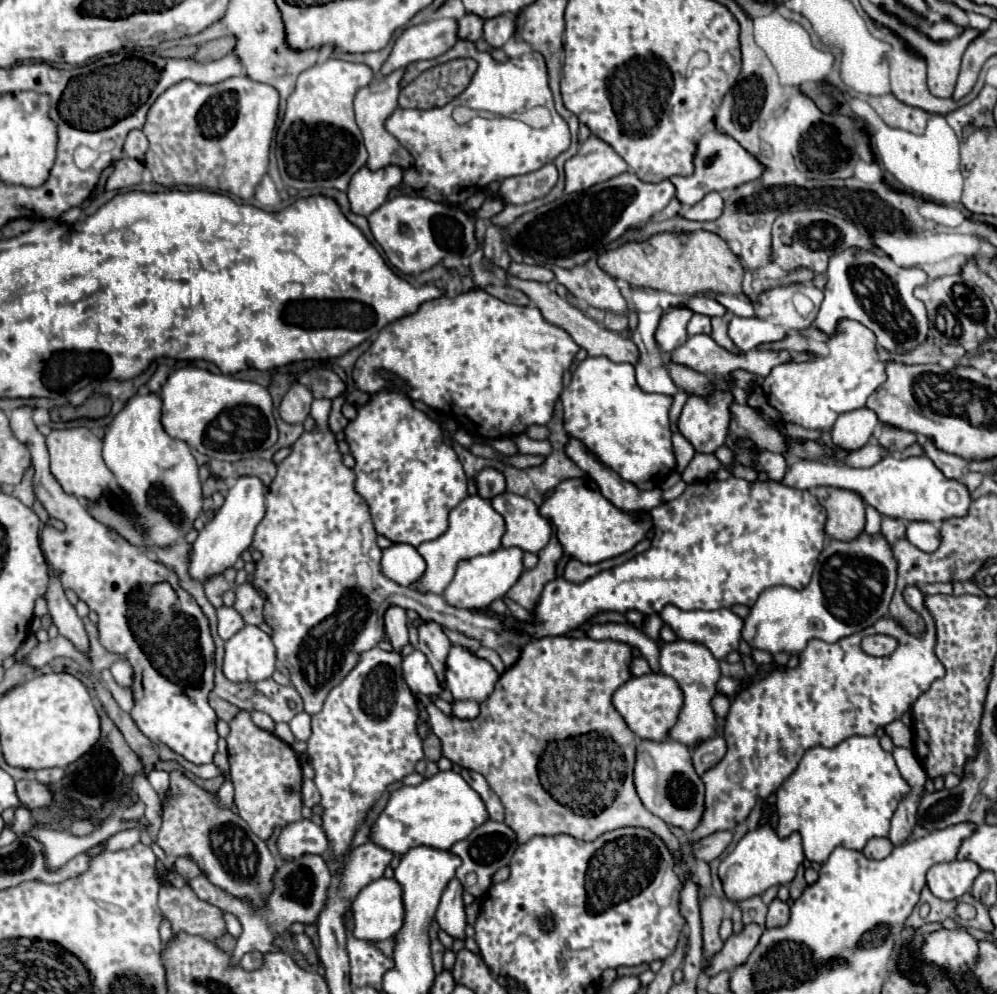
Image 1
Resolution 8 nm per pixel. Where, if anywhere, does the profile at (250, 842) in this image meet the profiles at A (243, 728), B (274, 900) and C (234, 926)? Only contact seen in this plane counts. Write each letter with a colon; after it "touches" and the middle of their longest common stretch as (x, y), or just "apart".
A: touches (250, 827)
B: touches (242, 896)
C: apart

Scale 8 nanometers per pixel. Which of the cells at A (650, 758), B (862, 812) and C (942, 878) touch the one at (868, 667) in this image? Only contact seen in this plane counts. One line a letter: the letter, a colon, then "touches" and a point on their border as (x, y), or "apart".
A: touches (705, 805)
B: touches (824, 747)
C: apart

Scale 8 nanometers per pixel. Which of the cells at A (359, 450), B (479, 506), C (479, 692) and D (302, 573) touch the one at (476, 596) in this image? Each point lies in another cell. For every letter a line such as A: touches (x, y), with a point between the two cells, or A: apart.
A: apart
B: touches (467, 559)
C: apart
D: touches (454, 605)

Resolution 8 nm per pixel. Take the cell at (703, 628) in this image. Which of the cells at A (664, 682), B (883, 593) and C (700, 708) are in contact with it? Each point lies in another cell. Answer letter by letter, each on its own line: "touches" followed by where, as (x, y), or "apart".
A: apart
B: touches (742, 628)
C: touches (703, 644)

